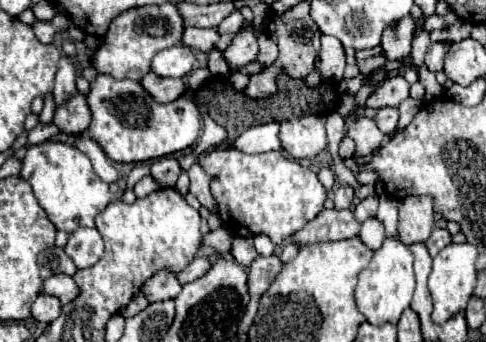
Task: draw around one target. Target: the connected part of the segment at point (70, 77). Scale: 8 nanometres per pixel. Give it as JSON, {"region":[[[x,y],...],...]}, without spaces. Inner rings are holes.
{"region":[[[61,56],[59,66],[57,66],[57,74],[55,74],[55,86],[53,86],[55,104],[63,104],[65,100],[69,100],[69,96],[73,96],[73,92],[77,92],[75,66],[69,56]]]}

